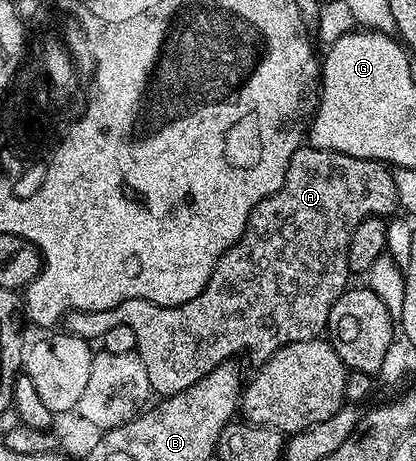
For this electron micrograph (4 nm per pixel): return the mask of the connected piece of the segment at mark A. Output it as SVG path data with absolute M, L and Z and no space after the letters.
M311 143L305 144L294 151L282 187L254 207L242 235L226 250L222 259L218 259L206 287L197 297L181 305L127 301L106 311L67 313L62 322L63 332L96 343L115 325L133 329L135 353L142 359L146 375L150 375L152 393L161 398L186 391L186 387L198 383L198 379L214 371L214 367L223 361L239 358L239 353L248 353L250 360L263 363L290 343L317 340L327 330L328 316L334 303L350 285L348 248L354 227L367 217L388 219L392 212L397 212L392 176L393 170L379 161L358 159L338 151L318 149Z

